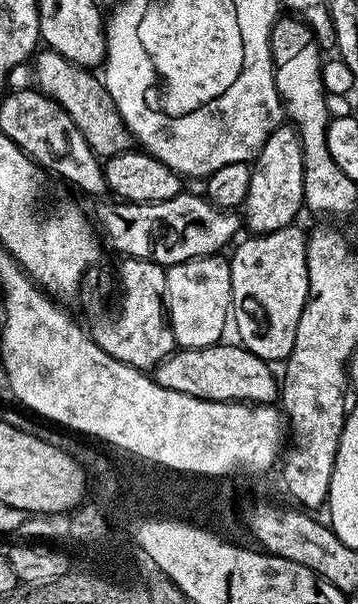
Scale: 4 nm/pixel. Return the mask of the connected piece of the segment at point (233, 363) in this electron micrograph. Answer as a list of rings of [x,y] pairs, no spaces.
[[[227,343],[176,350],[154,369],[153,379],[165,390],[177,390],[177,394],[189,394],[202,400],[226,404],[271,404],[274,396],[276,399],[281,392],[280,381],[271,373],[272,365],[238,343]]]

